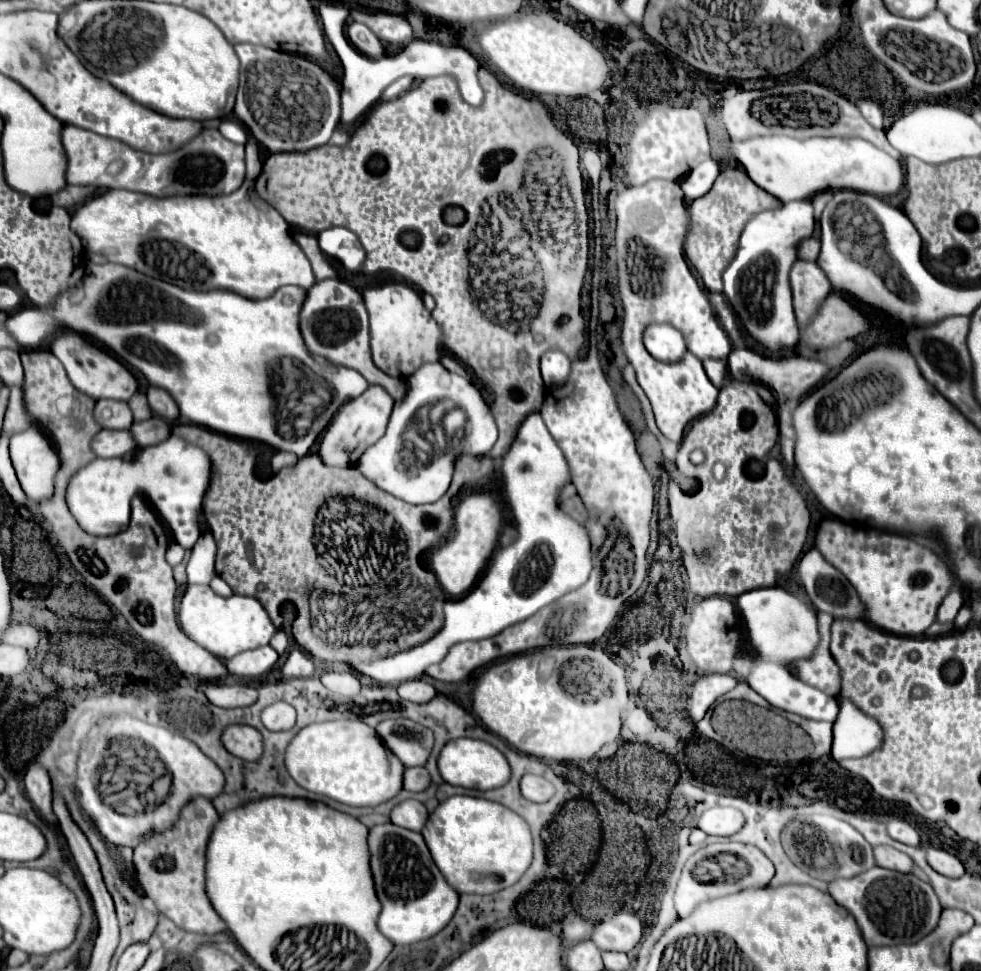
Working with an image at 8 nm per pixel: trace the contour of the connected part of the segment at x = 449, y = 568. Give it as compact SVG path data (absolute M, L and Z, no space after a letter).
M469 494L457 506L451 534L447 536L447 540L441 546L433 548L433 552L431 552L431 564L433 564L435 576L441 584L441 588L449 596L457 598L473 586L475 578L487 566L487 562L497 546L499 526L501 526L501 514L499 514L497 502L487 494Z

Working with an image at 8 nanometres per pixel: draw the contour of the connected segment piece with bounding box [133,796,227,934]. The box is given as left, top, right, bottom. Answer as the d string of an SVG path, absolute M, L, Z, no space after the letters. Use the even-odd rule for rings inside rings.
M197 796L181 810L177 822L167 832L147 836L133 850L137 884L143 894L149 896L157 912L169 918L177 928L195 934L219 934L227 928L205 894L205 848L217 820L219 814L211 800Z

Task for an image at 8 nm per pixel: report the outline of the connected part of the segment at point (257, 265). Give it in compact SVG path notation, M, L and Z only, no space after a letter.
M247 180L239 190L235 190L233 194L227 194L227 196L171 196L171 198L153 198L149 194L139 194L139 192L129 192L129 190L107 190L103 192L101 196L85 202L83 206L79 206L71 218L71 230L85 242L87 250L93 252L93 254L99 254L99 256L105 256L109 262L115 262L115 264L123 264L127 268L133 268L133 270L139 270L141 274L147 274L151 278L159 278L159 280L165 280L167 276L167 282L175 284L175 286L181 286L181 288L187 288L187 290L233 290L235 294L241 294L245 298L253 298L253 300L261 300L261 298L269 298L277 288L281 286L299 286L299 288L311 288L317 280L315 280L315 274L311 270L311 264L309 260L303 256L303 250L293 242L293 238L289 236L289 226L285 224L283 216L279 216L279 212L275 212L275 208L271 208L267 202L259 200L259 196L255 194L253 190L253 184Z

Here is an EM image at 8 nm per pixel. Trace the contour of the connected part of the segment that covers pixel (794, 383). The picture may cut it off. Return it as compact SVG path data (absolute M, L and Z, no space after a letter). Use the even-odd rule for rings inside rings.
M735 348L729 354L729 370L735 378L745 380L745 378L753 378L757 382L763 382L765 386L769 386L771 390L775 390L777 394L783 394L789 400L801 400L811 388L815 388L819 382L823 382L831 368L815 358L803 358L803 356L795 356L795 358L783 358L783 360L773 360L773 358L765 358L753 350L747 348Z

